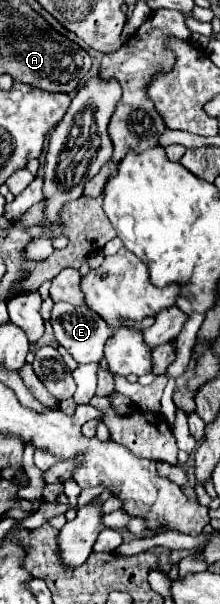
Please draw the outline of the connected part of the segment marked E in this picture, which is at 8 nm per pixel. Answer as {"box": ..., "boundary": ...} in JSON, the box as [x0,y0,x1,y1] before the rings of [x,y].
{"box":[50,302,110,364],"boundary":[[[56,302],[50,324],[58,344],[62,344],[78,364],[100,362],[104,344],[110,338],[108,324],[86,306]]]}

